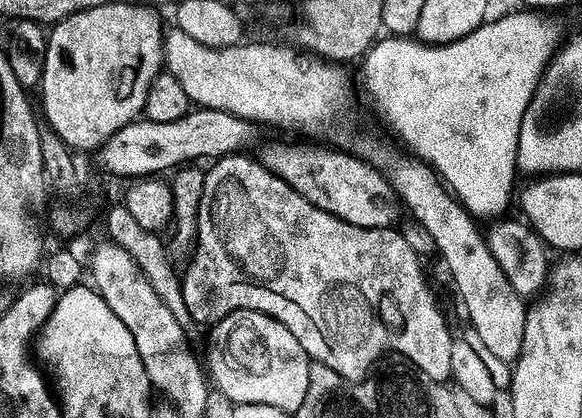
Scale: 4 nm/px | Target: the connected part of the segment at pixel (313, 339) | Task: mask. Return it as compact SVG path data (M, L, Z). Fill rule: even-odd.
M244 152L228 154L224 158L217 158L207 167L204 175L204 187L202 188L202 200L196 217L196 248L192 257L187 263L188 271L183 271L182 285L184 288L183 309L196 322L220 322L227 314L235 315L242 310L257 310L268 314L274 320L278 320L302 344L302 348L308 353L313 363L321 362L326 368L334 368L349 382L358 382L369 377L373 369L372 361L383 356L387 350L397 350L405 354L407 361L416 366L422 372L426 372L435 382L444 382L451 379L452 369L450 368L450 348L454 341L454 335L448 331L448 322L424 279L424 270L420 267L420 258L416 250L399 234L396 228L358 228L354 224L344 222L335 218L330 212L310 204L297 192L294 187L279 178L274 172L267 170L255 157L247 158L249 155Z

